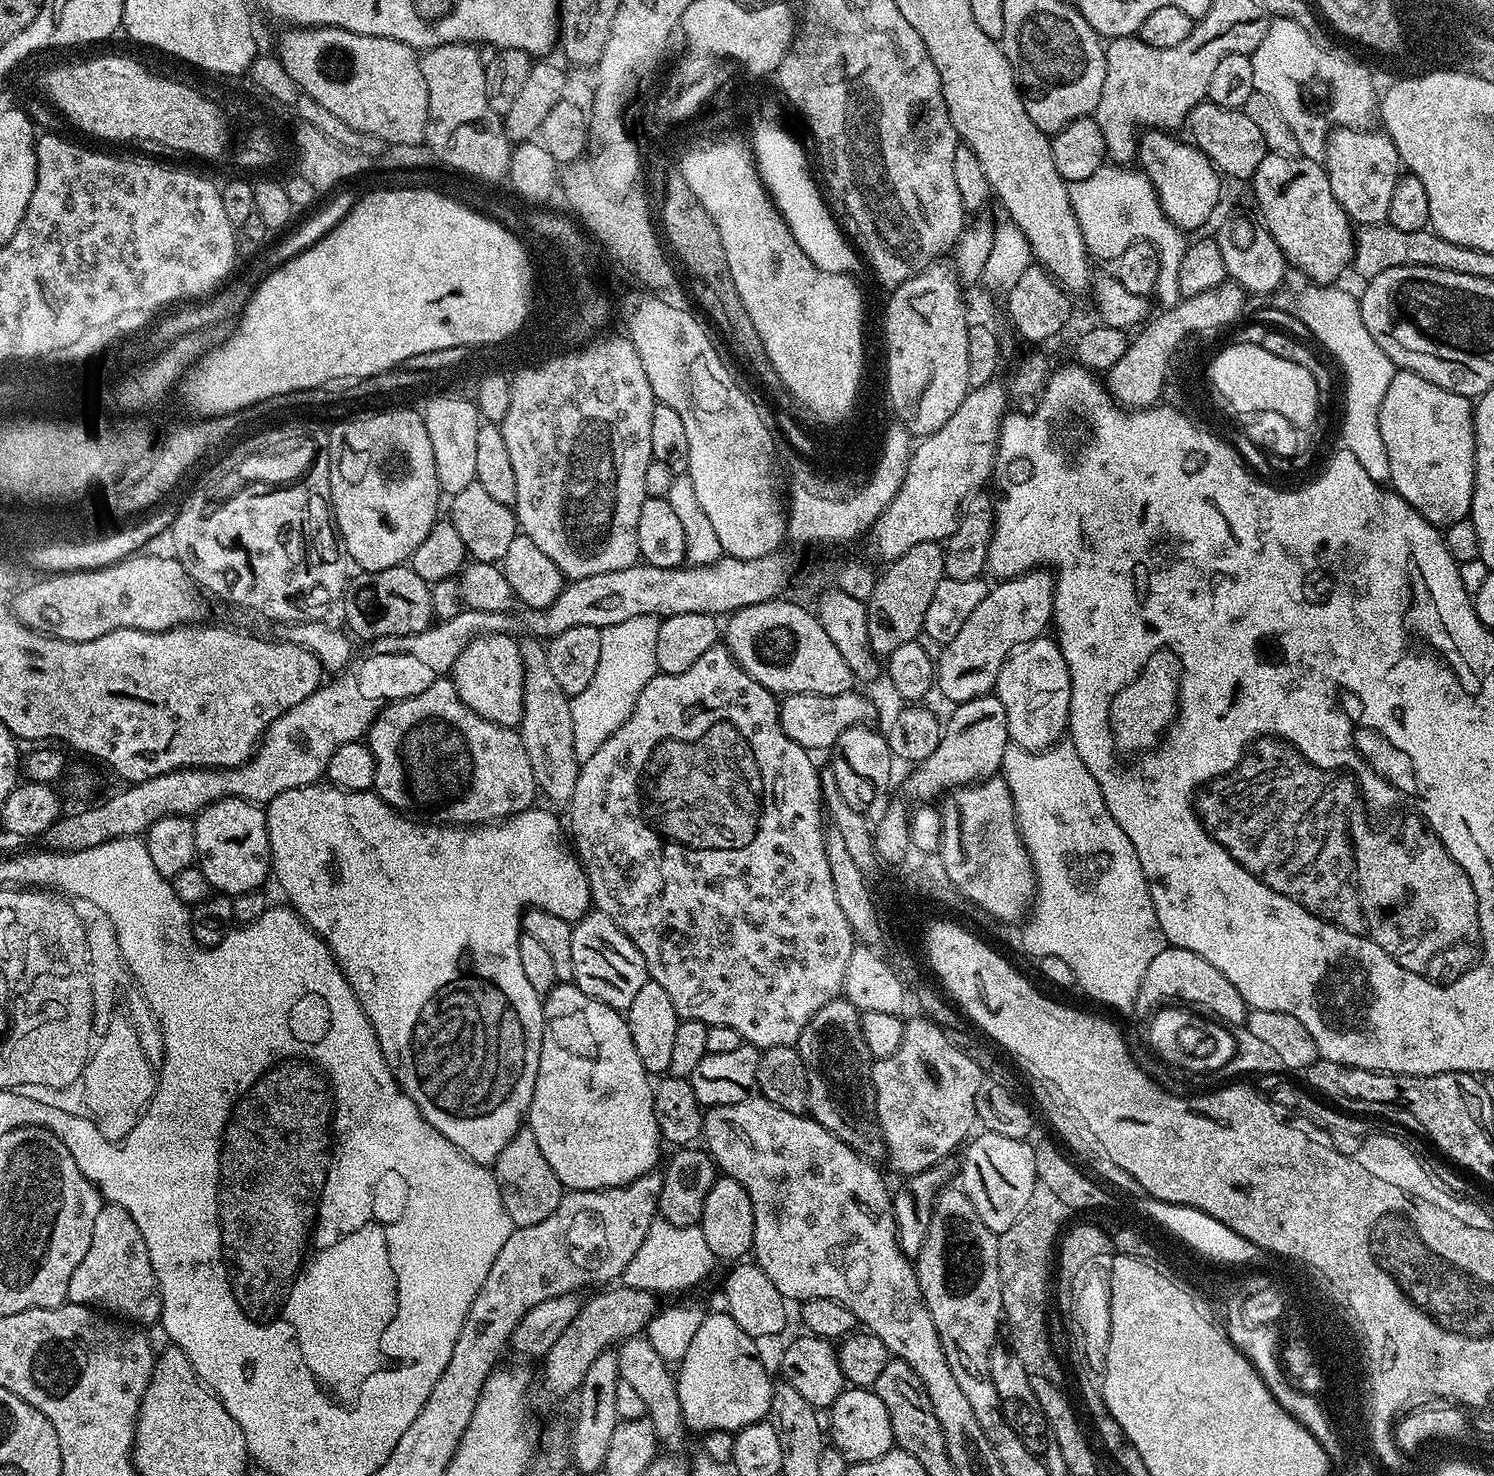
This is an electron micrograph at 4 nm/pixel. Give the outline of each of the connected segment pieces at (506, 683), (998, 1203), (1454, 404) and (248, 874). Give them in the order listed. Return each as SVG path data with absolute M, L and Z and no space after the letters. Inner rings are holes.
M503 632L475 636L458 654L450 673L452 685L458 690L458 698L470 706L482 718L504 728L516 728L522 718L522 694L524 693L524 667L520 645L511 635Z
M987 1130L981 1136L967 1141L963 1149L964 1161L960 1164L959 1187L970 1198L974 1210L986 1222L991 1232L1005 1232L1022 1214L1030 1194L1038 1187L1037 1177L1032 1170L1035 1168L1034 1150L1028 1140L1006 1138L1002 1134L994 1134Z
M1400 370L1390 382L1386 398L1382 398L1380 429L1382 442L1386 442L1386 454L1390 457L1390 484L1395 492L1441 530L1459 520L1469 519L1476 485L1476 421L1473 401L1442 386L1434 386L1434 382L1418 374Z
M226 796L224 800L214 801L206 806L195 817L196 858L202 874L206 874L206 882L217 893L234 897L238 894L254 892L265 887L264 883L270 880L272 872L272 851L268 837L268 817L265 809L259 803L249 800L240 800L238 797Z

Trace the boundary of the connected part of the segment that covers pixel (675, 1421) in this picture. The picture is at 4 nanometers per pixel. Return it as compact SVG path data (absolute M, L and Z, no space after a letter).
M629 1338L619 1345L615 1353L620 1379L630 1382L630 1387L646 1402L646 1416L651 1420L656 1431L657 1441L676 1444L680 1440L680 1431L685 1431L686 1425L682 1414L682 1402L678 1402L676 1376L668 1373L669 1361L663 1360L650 1346L647 1338Z

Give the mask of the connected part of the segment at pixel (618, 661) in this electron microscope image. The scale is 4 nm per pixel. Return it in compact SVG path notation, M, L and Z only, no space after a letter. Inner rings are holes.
M654 616L626 618L626 622L618 622L614 626L600 629L602 638L602 658L598 658L598 670L594 670L594 678L590 678L590 686L582 690L582 694L571 697L572 721L574 722L574 750L576 759L583 762L630 718L634 706L638 702L638 694L650 682L650 678L658 675L654 646L658 638L660 620Z

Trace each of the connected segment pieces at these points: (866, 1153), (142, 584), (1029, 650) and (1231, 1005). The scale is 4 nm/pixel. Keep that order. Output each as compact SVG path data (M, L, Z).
M843 998L831 1000L810 1018L798 1041L798 1051L808 1075L808 1112L823 1128L830 1130L846 1146L850 1146L865 1160L879 1161L885 1155L884 1139L880 1136L880 1123L876 1120L876 1095L872 1085L874 1057L866 1046L860 1025L860 1009Z
M142 555L127 556L103 568L45 575L10 600L11 610L35 632L70 642L90 642L90 638L102 638L102 634L123 628L165 632L203 621L205 597L179 560L171 555Z
M1043 635L1014 649L1002 666L994 689L1006 709L1009 741L1031 752L1045 752L1061 743L1068 731L1071 693L1070 670L1055 639Z
M1171 946L1161 947L1150 962L1150 966L1146 966L1142 984L1144 996L1138 996L1138 998L1144 1000L1144 1004L1152 1004L1152 1000L1160 1000L1160 996L1188 996L1185 1005L1205 1008L1200 1010L1228 1026L1239 1026L1243 1023L1249 1010L1242 994L1234 990L1234 982L1230 982L1230 978L1226 978L1222 970L1210 966L1206 958L1198 958L1194 950L1182 950Z

